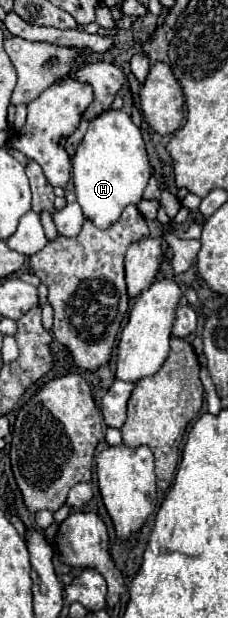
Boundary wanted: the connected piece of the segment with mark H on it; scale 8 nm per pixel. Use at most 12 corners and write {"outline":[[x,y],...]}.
{"outline":[[125,111],[91,121],[73,155],[85,219],[111,227],[151,165]]}

